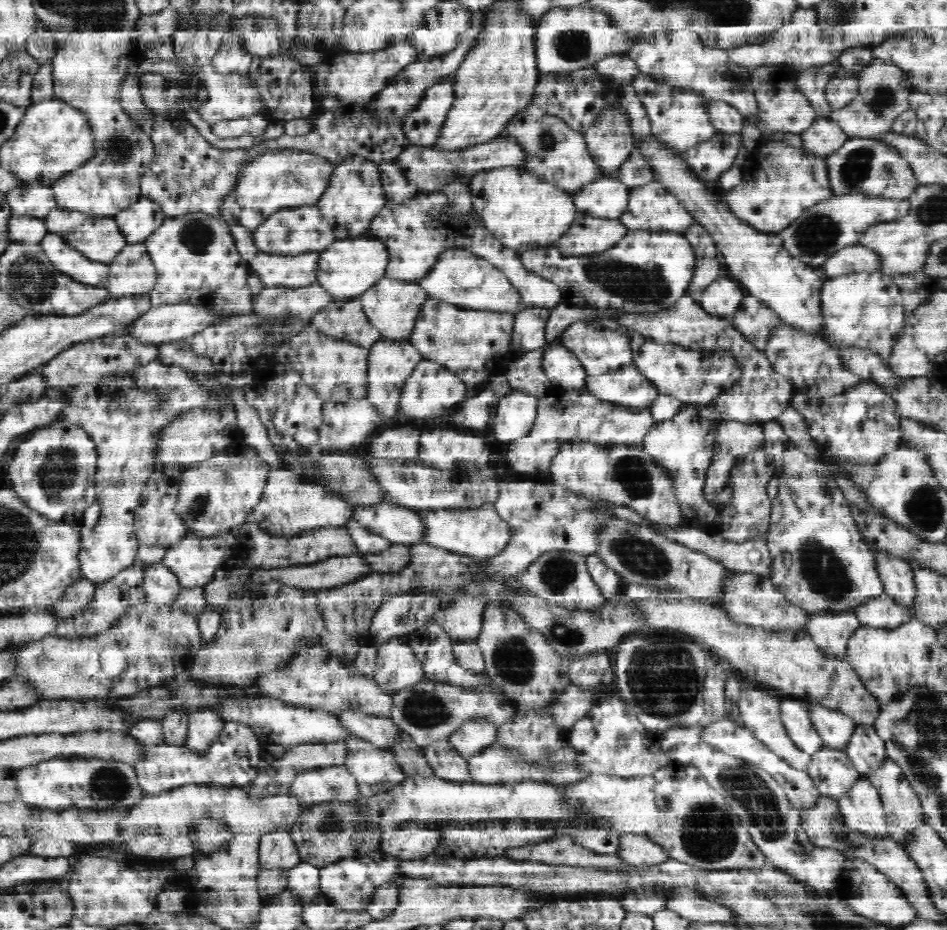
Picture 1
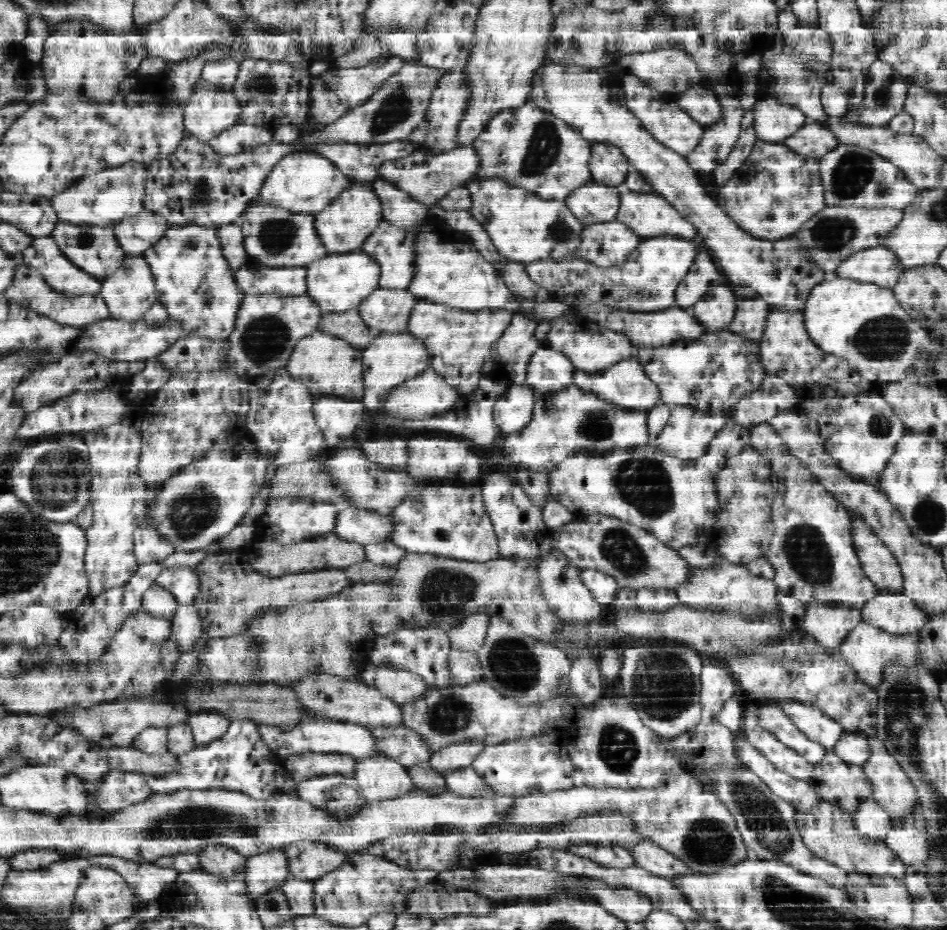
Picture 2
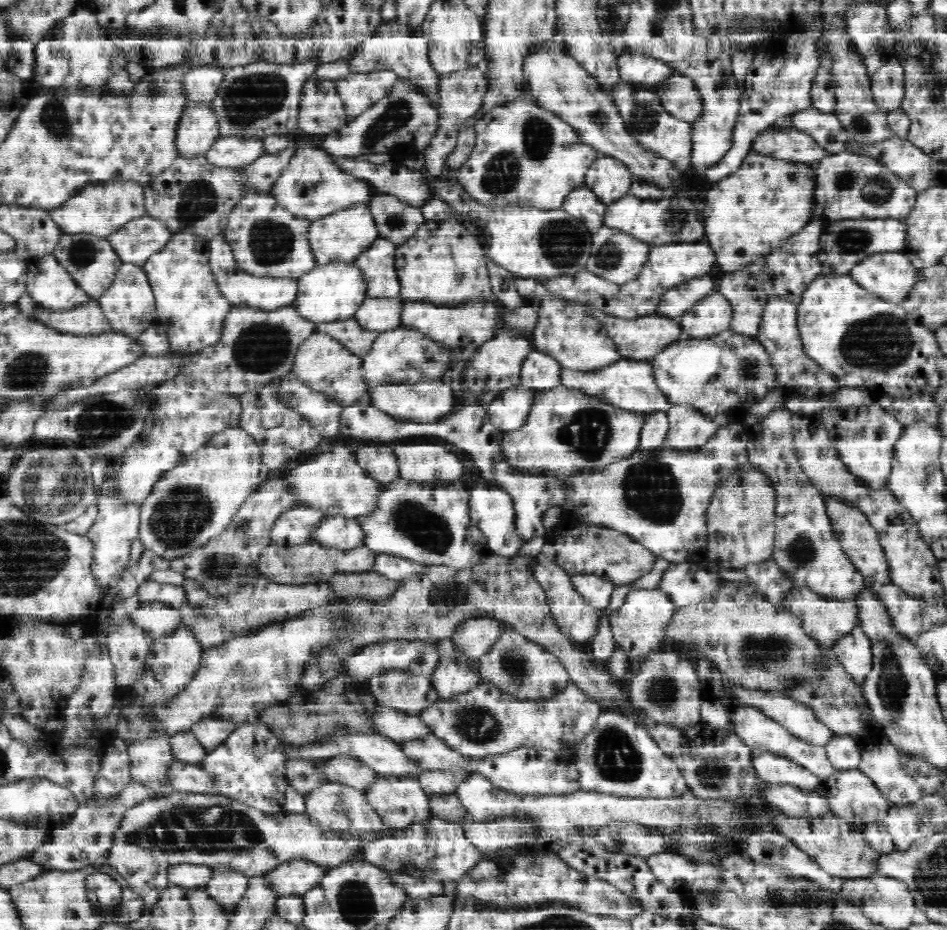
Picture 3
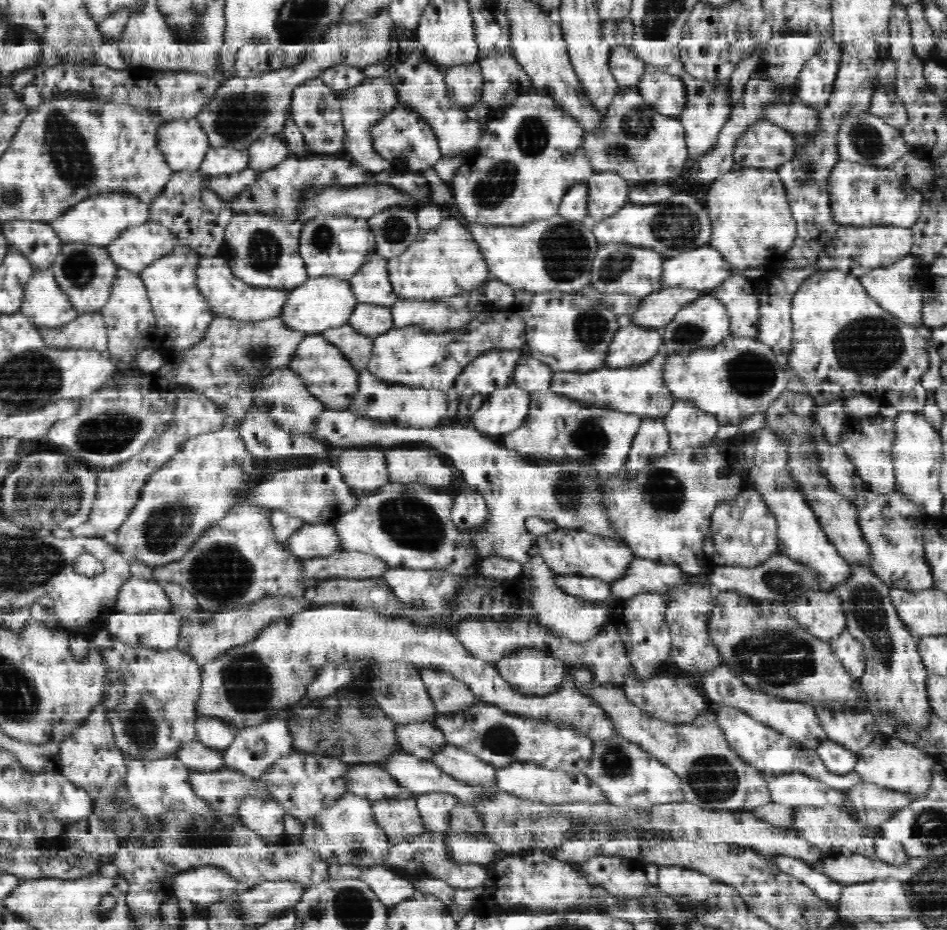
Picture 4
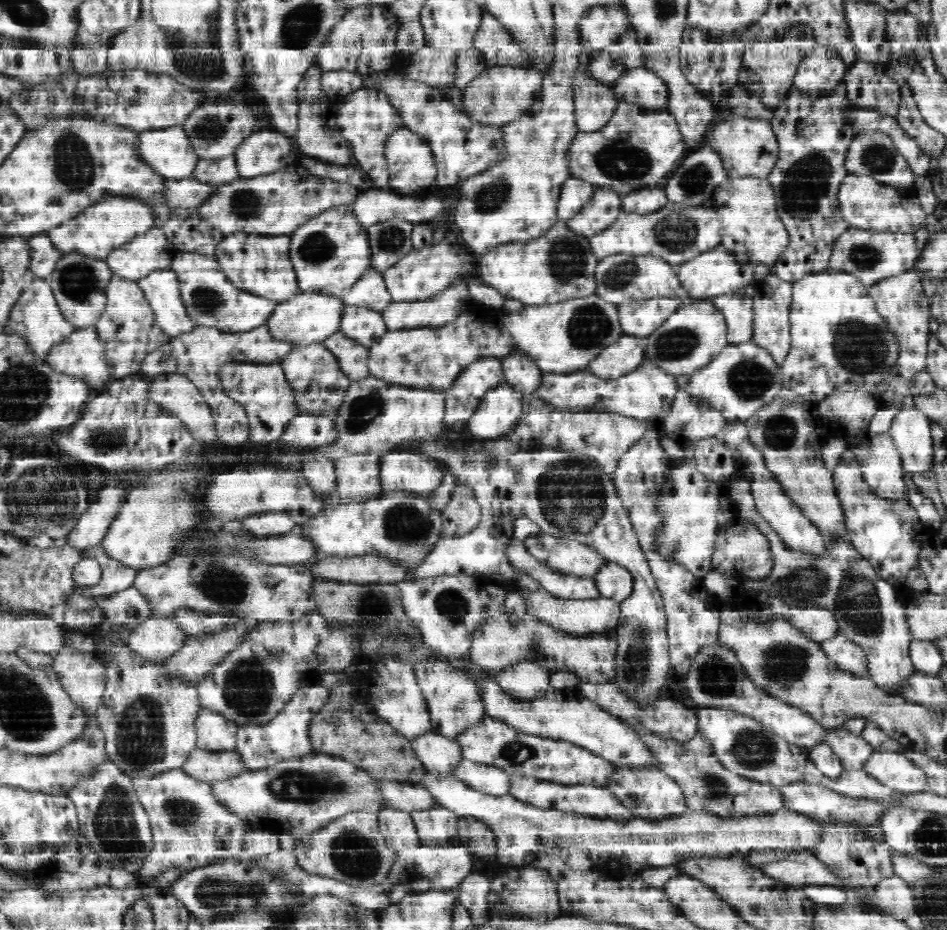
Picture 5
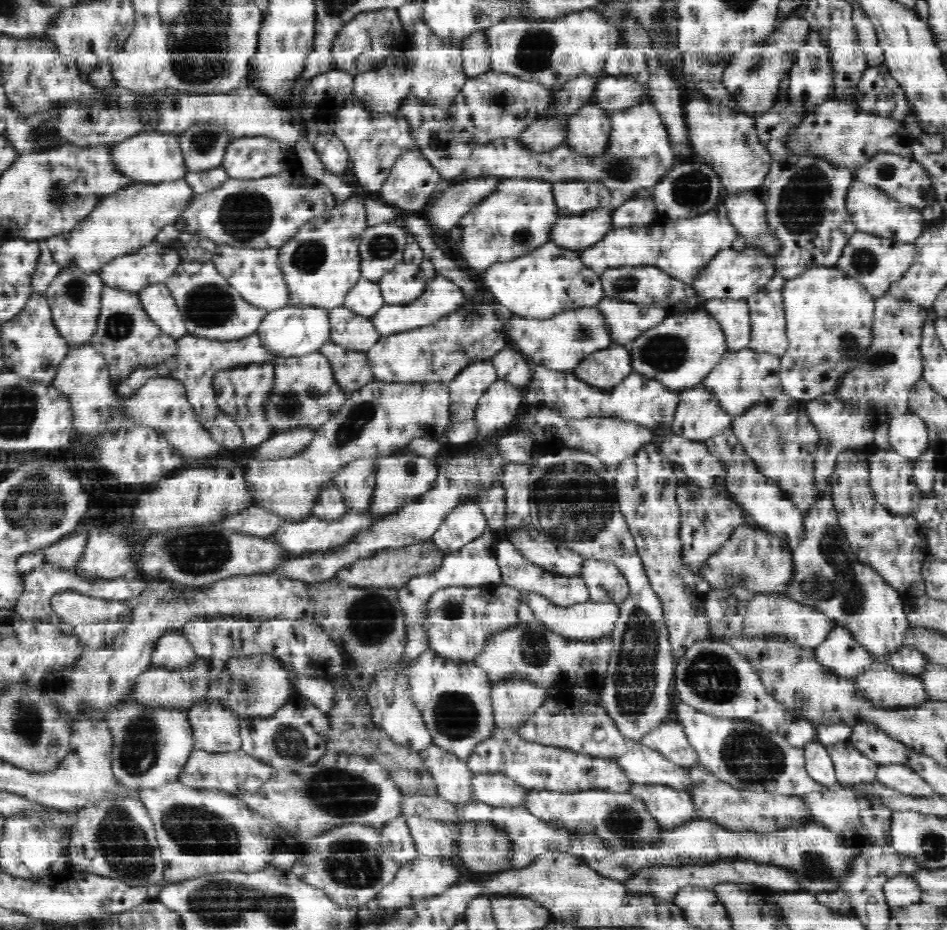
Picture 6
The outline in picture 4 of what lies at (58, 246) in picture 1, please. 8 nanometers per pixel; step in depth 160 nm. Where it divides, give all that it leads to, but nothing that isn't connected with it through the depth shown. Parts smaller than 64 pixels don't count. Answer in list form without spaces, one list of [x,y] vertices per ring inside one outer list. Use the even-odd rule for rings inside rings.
[[[50,267],[37,268],[29,278],[20,312],[28,316],[28,321],[37,329],[40,326],[61,326],[72,322],[80,314]]]

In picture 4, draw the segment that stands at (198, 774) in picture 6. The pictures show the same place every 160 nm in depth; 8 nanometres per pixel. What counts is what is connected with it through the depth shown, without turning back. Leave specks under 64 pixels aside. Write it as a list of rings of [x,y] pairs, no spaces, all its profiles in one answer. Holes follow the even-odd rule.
[[[192,740],[190,744],[180,746],[176,757],[190,770],[212,771],[224,769],[221,754],[222,752],[218,749],[208,748],[205,744]]]

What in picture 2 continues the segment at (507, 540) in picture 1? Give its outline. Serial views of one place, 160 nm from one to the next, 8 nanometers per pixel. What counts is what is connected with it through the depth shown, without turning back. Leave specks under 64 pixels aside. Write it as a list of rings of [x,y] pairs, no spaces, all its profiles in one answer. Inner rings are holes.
[[[446,481],[438,490],[424,489],[406,498],[389,514],[397,520],[397,529],[388,541],[406,553],[412,551],[472,562],[488,562],[501,557],[499,536],[488,516],[480,485],[463,487]]]

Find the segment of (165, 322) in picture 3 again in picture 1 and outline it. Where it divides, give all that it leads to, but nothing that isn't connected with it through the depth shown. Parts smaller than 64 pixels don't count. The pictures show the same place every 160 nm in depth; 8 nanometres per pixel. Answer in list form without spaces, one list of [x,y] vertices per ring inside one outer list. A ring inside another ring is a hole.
[[[186,211],[182,215],[165,216],[164,222],[148,235],[144,243],[157,274],[156,284],[150,291],[151,308],[178,302],[206,303],[217,310],[217,316],[221,316],[218,322],[252,312],[253,301],[245,286],[249,270],[232,238],[230,225],[220,215],[208,214],[206,211]]]

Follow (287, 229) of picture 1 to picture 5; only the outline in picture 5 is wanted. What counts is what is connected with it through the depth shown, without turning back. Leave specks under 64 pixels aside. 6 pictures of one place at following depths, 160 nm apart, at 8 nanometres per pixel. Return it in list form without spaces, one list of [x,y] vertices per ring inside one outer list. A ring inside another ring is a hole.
[[[244,231],[227,234],[220,241],[216,249],[216,258],[226,276],[238,290],[250,291],[252,294],[263,295],[264,298],[275,299],[282,303],[292,295],[300,292],[298,277],[294,263],[291,262],[291,235],[264,235],[244,234]]]

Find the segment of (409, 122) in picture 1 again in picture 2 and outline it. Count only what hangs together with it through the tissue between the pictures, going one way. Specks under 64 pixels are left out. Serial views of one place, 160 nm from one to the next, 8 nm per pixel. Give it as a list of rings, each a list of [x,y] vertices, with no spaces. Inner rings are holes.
[[[455,70],[447,72],[445,76],[439,78],[437,87],[433,91],[429,100],[428,111],[425,112],[425,118],[420,126],[410,134],[410,142],[418,149],[424,149],[430,153],[438,153],[444,150],[454,150],[460,144],[457,144],[457,124],[468,106],[470,92],[468,90],[467,78],[464,70]]]

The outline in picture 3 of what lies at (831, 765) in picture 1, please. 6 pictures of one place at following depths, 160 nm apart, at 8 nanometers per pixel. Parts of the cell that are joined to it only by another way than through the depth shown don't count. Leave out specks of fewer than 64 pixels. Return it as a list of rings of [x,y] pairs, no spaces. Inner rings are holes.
[[[858,768],[834,770],[832,776],[821,780],[817,792],[828,801],[830,811],[834,815],[848,820],[857,827],[878,819],[884,821],[887,812],[892,808],[892,804],[881,797],[880,789],[876,788],[872,779]]]

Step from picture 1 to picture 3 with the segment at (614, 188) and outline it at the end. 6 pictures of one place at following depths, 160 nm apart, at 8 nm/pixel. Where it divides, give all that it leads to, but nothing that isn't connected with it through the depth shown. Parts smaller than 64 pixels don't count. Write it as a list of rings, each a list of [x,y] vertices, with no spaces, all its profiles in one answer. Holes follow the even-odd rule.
[[[585,185],[571,190],[561,207],[574,218],[581,219],[591,230],[603,226],[608,206]]]

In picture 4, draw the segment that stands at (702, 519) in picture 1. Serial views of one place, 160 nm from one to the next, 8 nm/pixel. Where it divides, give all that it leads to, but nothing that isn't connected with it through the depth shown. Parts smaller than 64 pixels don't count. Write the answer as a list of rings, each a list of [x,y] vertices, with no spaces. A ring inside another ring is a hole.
[[[675,400],[668,414],[662,418],[669,434],[671,449],[686,449],[707,445],[712,441],[721,425],[713,414],[705,413],[691,402]]]

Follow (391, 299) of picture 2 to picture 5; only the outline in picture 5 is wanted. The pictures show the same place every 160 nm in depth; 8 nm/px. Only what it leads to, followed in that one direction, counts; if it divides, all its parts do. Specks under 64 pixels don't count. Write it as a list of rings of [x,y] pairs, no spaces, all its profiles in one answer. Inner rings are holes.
[[[350,305],[344,308],[339,330],[348,338],[370,348],[387,331],[384,316],[379,311]]]

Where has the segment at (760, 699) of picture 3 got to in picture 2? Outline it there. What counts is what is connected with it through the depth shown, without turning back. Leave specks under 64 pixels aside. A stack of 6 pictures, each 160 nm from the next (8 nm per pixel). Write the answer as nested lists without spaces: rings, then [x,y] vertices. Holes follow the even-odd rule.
[[[780,702],[779,706],[794,719],[795,725],[807,734],[808,738],[826,747],[827,750],[832,750],[846,732],[842,723],[808,703]]]

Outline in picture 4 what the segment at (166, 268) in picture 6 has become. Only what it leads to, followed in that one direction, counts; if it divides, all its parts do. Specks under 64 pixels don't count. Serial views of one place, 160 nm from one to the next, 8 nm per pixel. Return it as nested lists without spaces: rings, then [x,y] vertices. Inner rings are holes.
[[[148,220],[140,226],[128,227],[106,249],[119,269],[139,274],[177,244],[178,237],[168,227]]]

